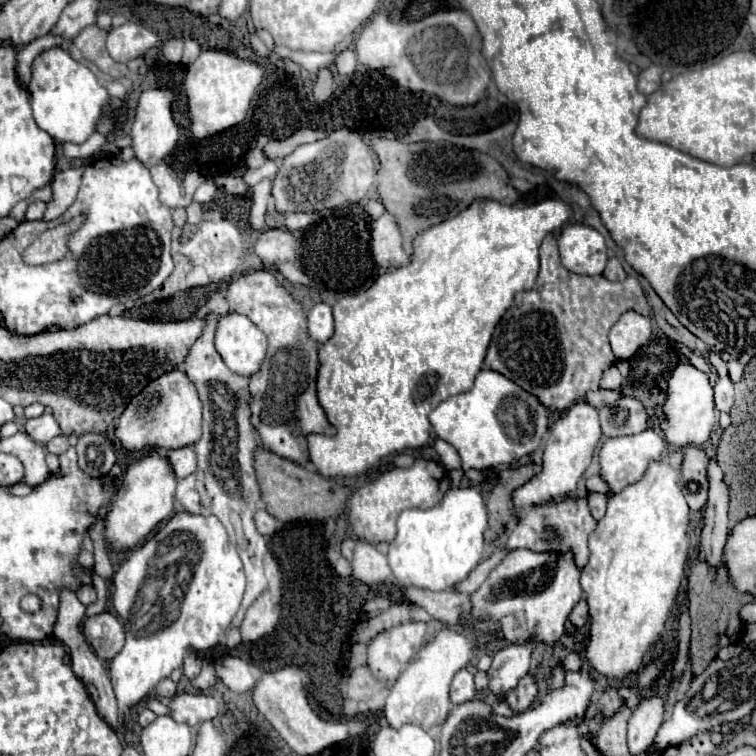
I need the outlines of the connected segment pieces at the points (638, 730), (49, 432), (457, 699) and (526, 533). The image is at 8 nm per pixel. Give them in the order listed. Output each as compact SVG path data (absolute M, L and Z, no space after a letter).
M660 696L642 698L628 720L628 746L632 754L646 752L664 722L664 700Z
M42 414L40 418L28 420L28 422L26 422L26 432L28 432L30 438L36 440L38 444L48 444L54 436L62 436L62 428L60 428L60 424L54 420L52 414Z
M462 668L456 672L452 686L450 686L450 700L452 704L462 704L466 700L476 698L476 684L474 684L474 674L468 668Z
M566 496L548 504L536 504L526 508L522 516L518 516L518 524L514 524L514 528L508 528L498 542L508 542L508 544L502 544L502 548L506 550L528 548L532 552L558 552L558 554L572 552L576 566L582 570L588 560L586 540L594 528L596 528L596 520L588 512L586 498Z

